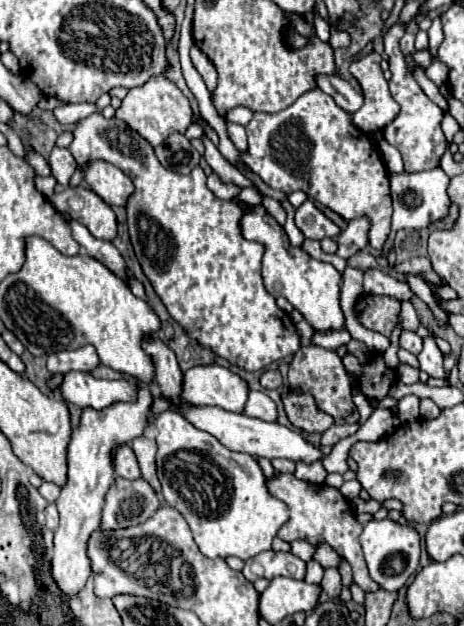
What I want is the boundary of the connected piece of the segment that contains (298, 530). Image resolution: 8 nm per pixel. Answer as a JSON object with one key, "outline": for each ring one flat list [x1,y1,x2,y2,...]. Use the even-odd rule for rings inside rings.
{"outline":[[275,472,273,478,267,478,267,490,275,498,283,500,291,510,289,520,277,532,277,536,281,540,293,542,295,538,307,538,307,540,311,540,313,546,317,546,321,540,325,540,329,546,333,546,337,550,337,554,341,558,347,558,349,564,353,566,353,582,357,582,365,592,379,588,369,578,367,566,363,560,363,552,359,550,359,534,361,534,363,526,355,520,351,502,347,498,343,498,337,488,331,488,327,484,311,484,309,486,309,482,297,480,293,474]]}

